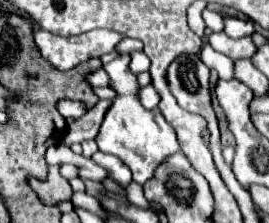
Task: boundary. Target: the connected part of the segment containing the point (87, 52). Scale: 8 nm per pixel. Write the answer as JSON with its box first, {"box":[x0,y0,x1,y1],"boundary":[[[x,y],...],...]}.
{"box":[35,28,123,70],"boundary":[[[105,28],[71,38],[59,38],[45,30],[35,30],[35,44],[41,56],[57,70],[71,70],[89,58],[101,58],[103,54],[113,52],[123,38],[123,34]]]}

